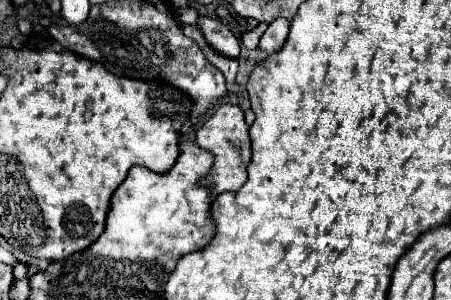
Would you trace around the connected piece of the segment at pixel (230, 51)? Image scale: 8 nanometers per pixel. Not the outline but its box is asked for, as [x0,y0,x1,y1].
[197,16,239,58]

